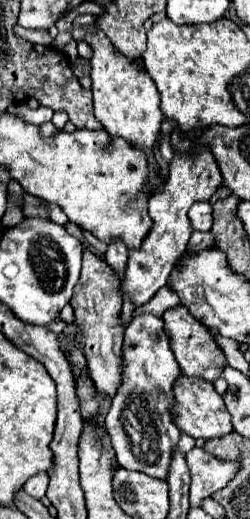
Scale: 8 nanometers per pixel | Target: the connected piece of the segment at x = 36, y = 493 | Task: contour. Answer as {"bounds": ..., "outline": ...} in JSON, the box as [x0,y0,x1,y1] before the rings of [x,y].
{"bounds":[24,475,48,499],"outline":[[[36,475],[34,479],[28,479],[24,487],[24,491],[34,499],[42,499],[46,489],[48,489],[48,475]]]}

